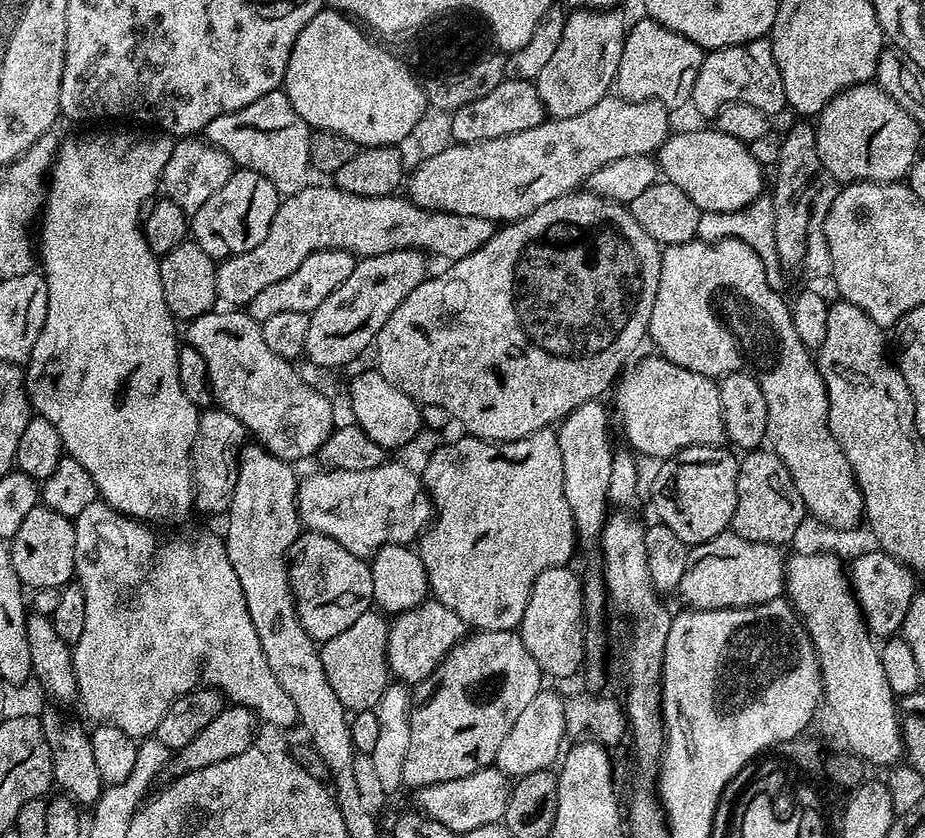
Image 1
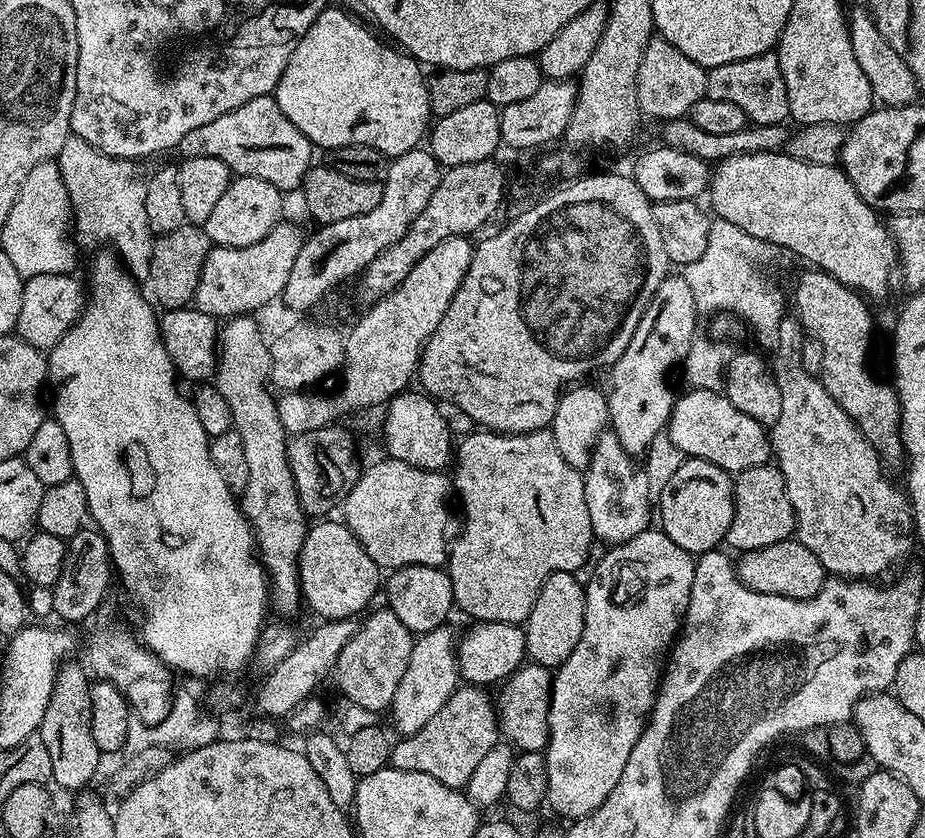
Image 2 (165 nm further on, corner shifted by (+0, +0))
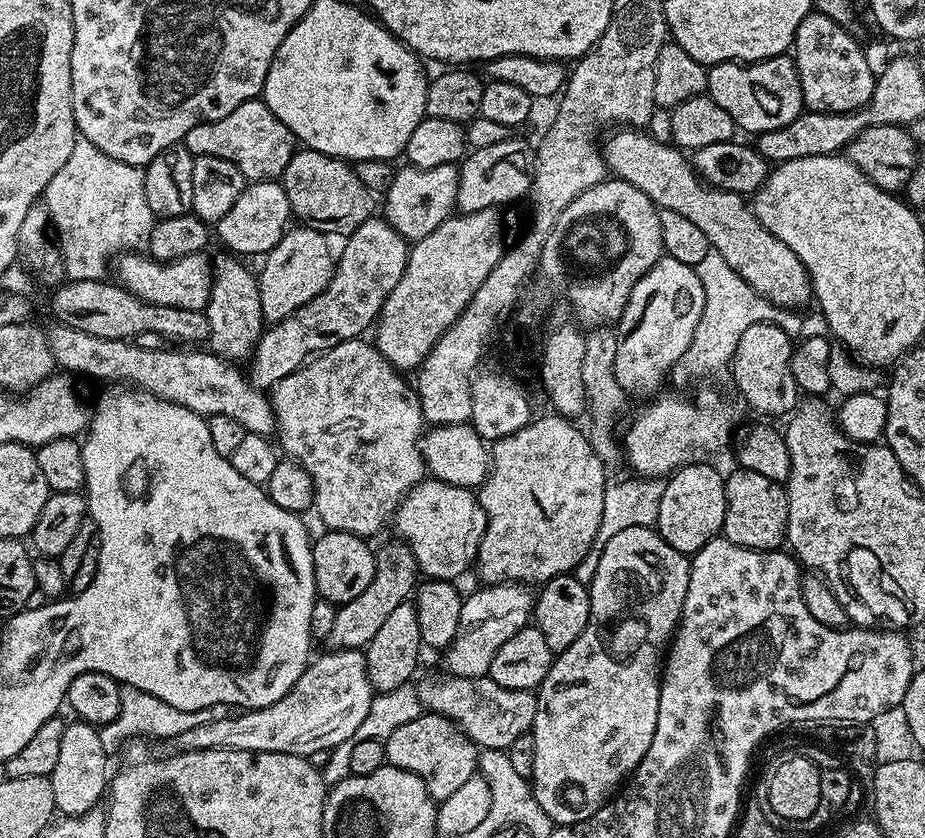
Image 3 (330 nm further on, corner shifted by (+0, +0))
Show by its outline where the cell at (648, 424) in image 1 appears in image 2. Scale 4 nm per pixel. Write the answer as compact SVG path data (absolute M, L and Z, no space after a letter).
M688 388L675 397L668 419L666 435L685 457L714 462L724 472L739 474L754 466L769 463L772 445L764 425L754 422L750 414L742 414L723 391Z

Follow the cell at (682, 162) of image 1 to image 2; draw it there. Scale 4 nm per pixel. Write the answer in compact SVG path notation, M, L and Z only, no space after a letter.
M783 151L779 152L759 152L758 154L738 154L737 156L730 156L726 158L725 160L719 161L715 165L714 171L711 173L710 176L710 197L712 196L712 208L711 211L715 213L717 217L721 220L725 220L726 222L734 222L734 226L739 226L741 230L746 230L746 234L750 234L754 238L758 238L759 240L767 240L768 243L776 245L777 249L784 250L784 248L789 248L790 251L793 252L796 256L801 256L802 259L805 260L805 265L808 266L815 266L819 271L825 272L826 274L830 274L834 278L838 278L838 282L842 282L845 284L846 287L851 288L857 292L860 293L860 295L864 298L867 298L869 301L872 300L880 300L883 298L884 295L888 292L888 287L892 284L892 272L894 276L894 269L897 267L898 264L898 249L896 247L896 242L892 238L892 234L889 228L889 225L887 223L884 224L881 219L881 217L878 215L876 209L870 207L869 204L865 200L860 197L858 194L858 190L853 186L853 184L850 182L850 178L846 175L844 172L844 169L839 166L818 166L817 164L811 164L810 162L798 162L798 158L794 158L793 156L785 154Z

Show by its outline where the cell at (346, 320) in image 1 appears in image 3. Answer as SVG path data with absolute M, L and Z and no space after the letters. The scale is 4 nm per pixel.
M509 138L494 142L494 146L469 151L459 165L458 198L456 208L461 213L477 212L487 208L503 209L503 204L523 201L532 188L536 169L536 150L524 140Z

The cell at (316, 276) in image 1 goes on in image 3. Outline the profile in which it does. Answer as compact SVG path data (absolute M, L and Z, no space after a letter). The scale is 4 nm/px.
M456 164L433 168L403 167L396 168L387 192L383 193L382 216L390 226L394 226L394 230L398 230L398 234L402 234L404 240L415 242L426 238L430 230L438 230L438 226L442 226L442 222L453 215L458 198L460 170Z

